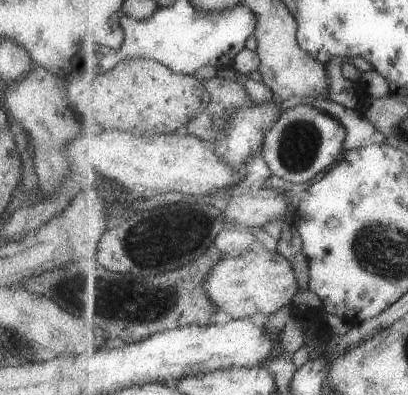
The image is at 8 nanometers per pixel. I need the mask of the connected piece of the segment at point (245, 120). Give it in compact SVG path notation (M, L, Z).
M275 95L273 101L269 101L267 105L261 105L261 107L243 107L243 109L239 109L239 111L231 117L231 121L229 121L225 132L222 133L221 139L216 140L215 151L217 151L217 155L221 155L223 161L225 161L227 165L231 165L237 173L241 173L241 171L245 172L247 161L249 161L251 157L257 157L257 151L259 151L261 147L264 147L265 139L267 139L269 131L273 129L273 125L281 119L281 115L284 113L283 107L281 107L281 101L282 100Z

